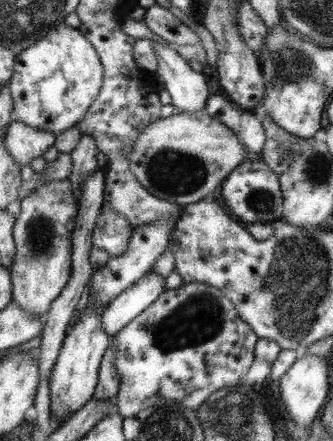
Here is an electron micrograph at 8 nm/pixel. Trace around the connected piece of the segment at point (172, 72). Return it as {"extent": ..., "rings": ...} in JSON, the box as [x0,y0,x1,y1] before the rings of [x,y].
{"extent":[151,41,210,112],"rings":[[[155,41],[151,45],[157,53],[157,71],[154,75],[163,79],[163,87],[171,98],[170,104],[180,112],[202,111],[210,93],[201,71],[191,70],[173,47]]]}

